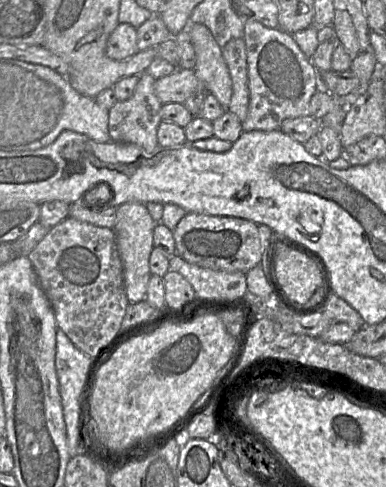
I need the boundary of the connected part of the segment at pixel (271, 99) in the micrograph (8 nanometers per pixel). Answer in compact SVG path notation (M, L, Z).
M254 19L244 21L248 64L249 107L242 131L279 130L283 120L310 116L310 99L321 87L319 72L289 34L268 28Z

